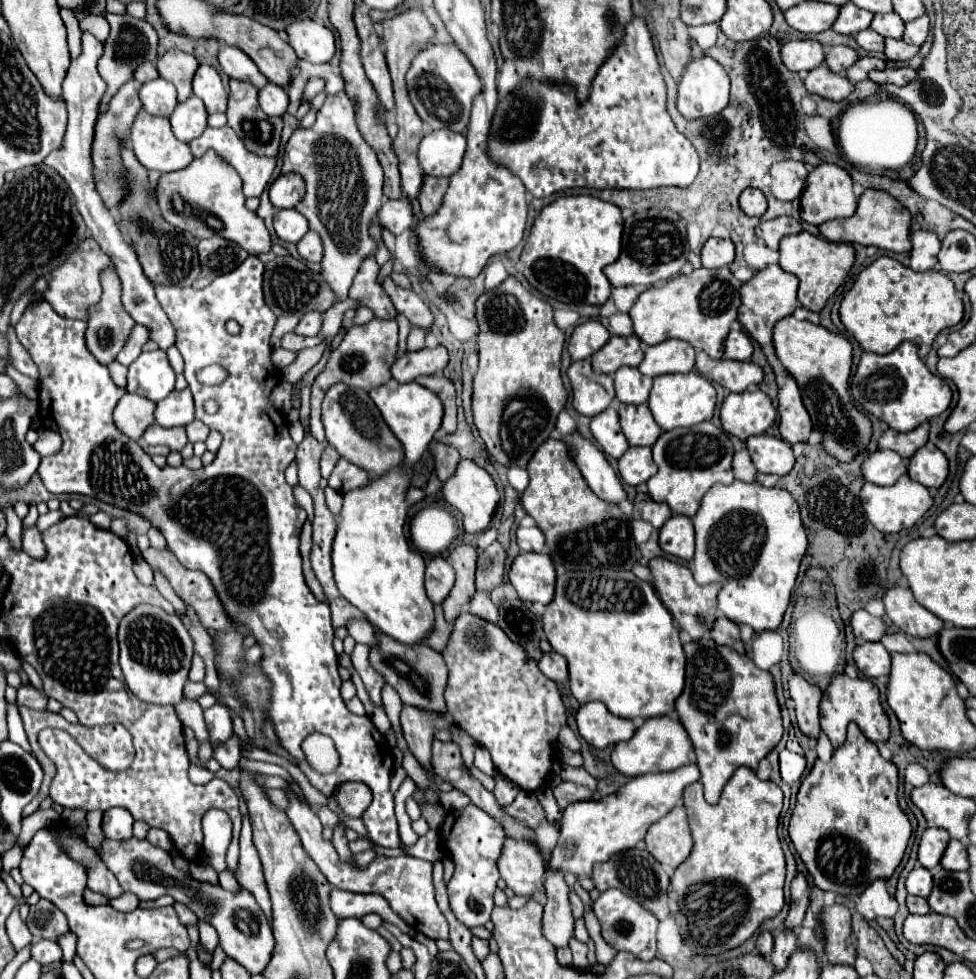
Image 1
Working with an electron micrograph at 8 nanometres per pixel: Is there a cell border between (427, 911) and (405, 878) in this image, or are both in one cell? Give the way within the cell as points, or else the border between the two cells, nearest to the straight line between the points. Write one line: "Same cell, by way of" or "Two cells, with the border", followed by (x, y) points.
Same cell, by way of (415, 892)

